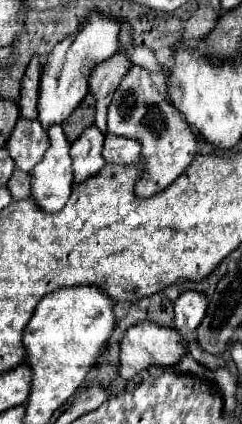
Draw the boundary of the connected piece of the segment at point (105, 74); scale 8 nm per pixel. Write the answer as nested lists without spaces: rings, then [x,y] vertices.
[[[117,52],[107,62],[101,62],[95,68],[95,74],[89,78],[89,92],[95,94],[95,126],[101,130],[101,134],[107,134],[107,106],[129,66],[131,60],[127,58],[127,54]]]

